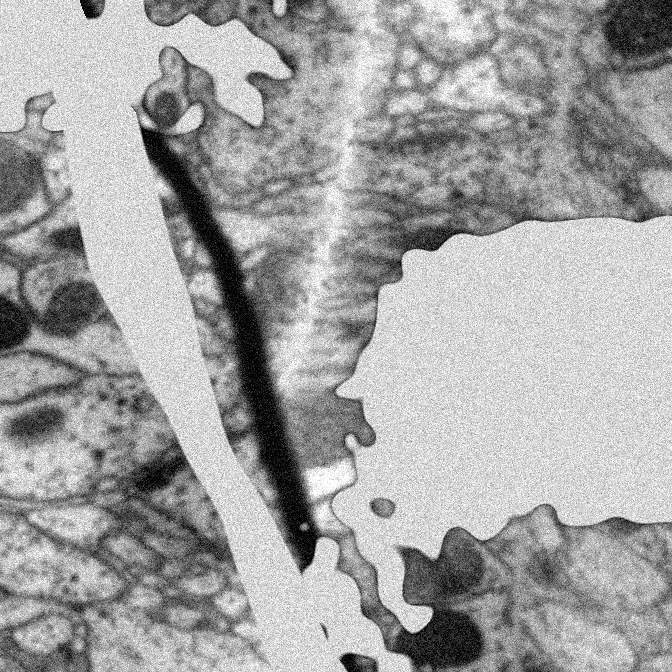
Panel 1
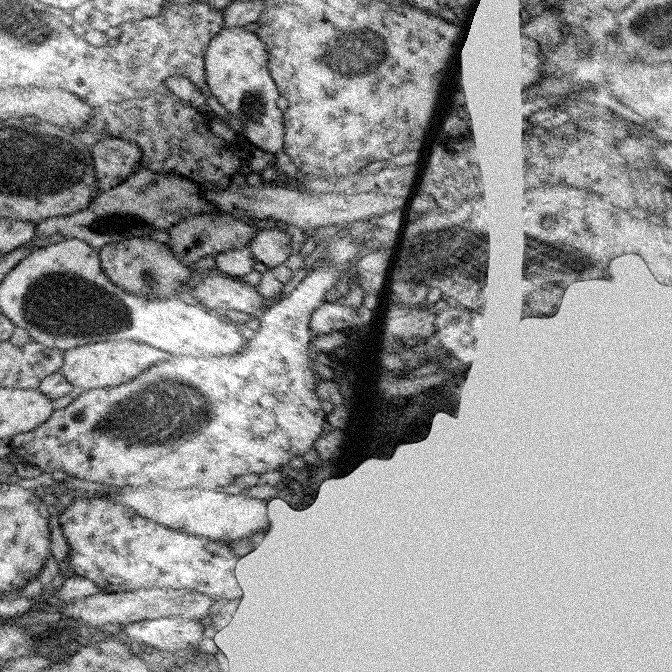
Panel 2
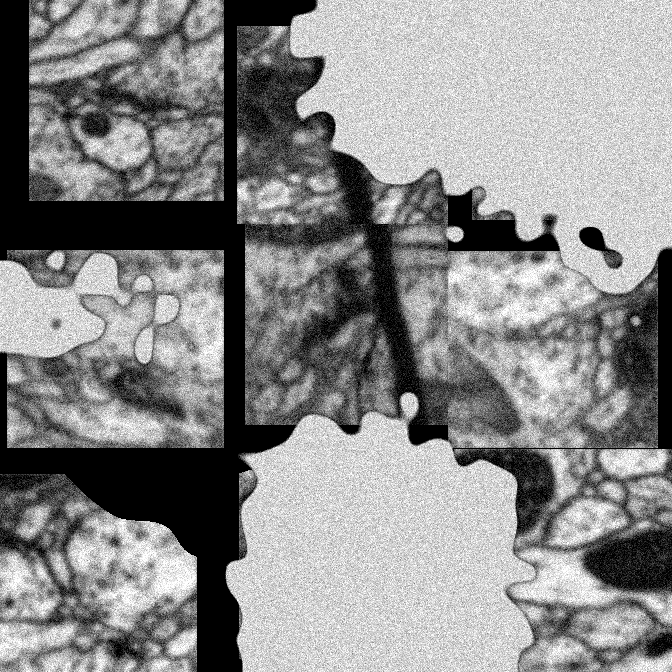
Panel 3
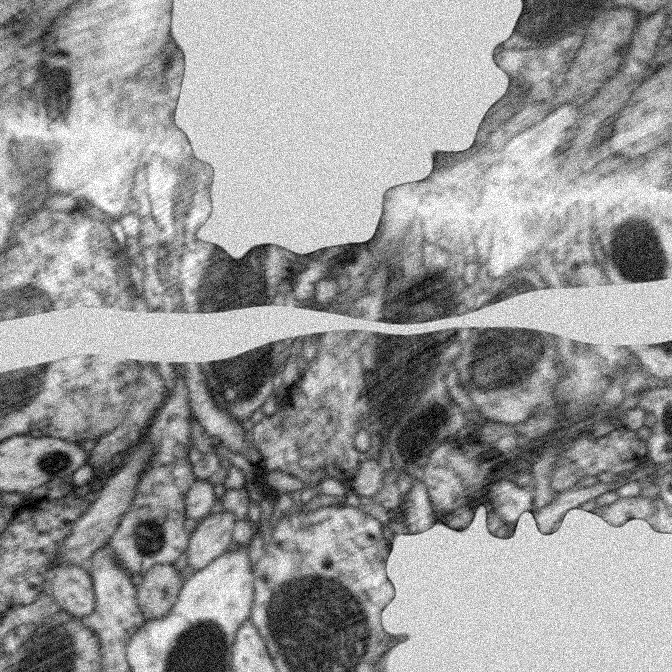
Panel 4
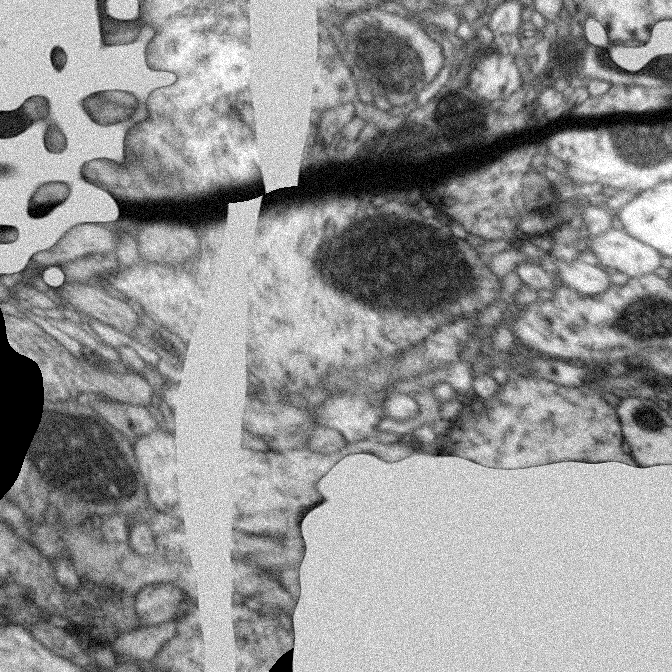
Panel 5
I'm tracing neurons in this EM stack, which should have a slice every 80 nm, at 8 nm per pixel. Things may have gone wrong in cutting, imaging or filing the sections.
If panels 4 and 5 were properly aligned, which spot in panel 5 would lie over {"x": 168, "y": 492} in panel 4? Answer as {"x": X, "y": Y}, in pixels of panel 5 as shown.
{"x": 598, "y": 311}

